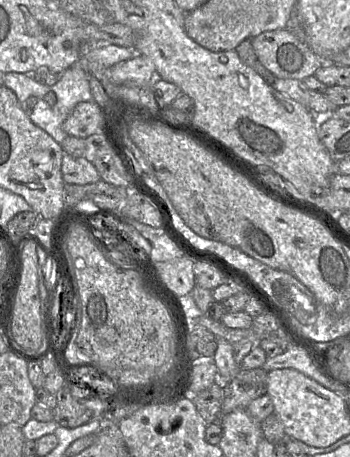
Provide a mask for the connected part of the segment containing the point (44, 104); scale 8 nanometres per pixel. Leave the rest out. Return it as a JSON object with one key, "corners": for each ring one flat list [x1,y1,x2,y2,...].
{"corners":[[80,66,65,70,58,82,45,87,47,92,43,101,37,102,32,110,20,104,31,121,48,133,59,144,68,136,62,129,63,122,79,103,92,100,89,75]]}

